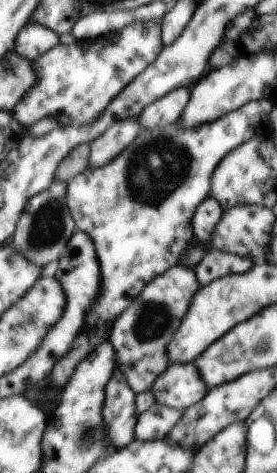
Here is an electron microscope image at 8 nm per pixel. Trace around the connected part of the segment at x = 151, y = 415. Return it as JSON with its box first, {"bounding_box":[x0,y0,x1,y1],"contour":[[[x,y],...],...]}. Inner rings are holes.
{"bounding_box":[136,405,181,441],"contour":[[[153,405],[151,410],[139,413],[136,438],[142,441],[160,441],[167,437],[168,430],[179,422],[181,411]]]}

